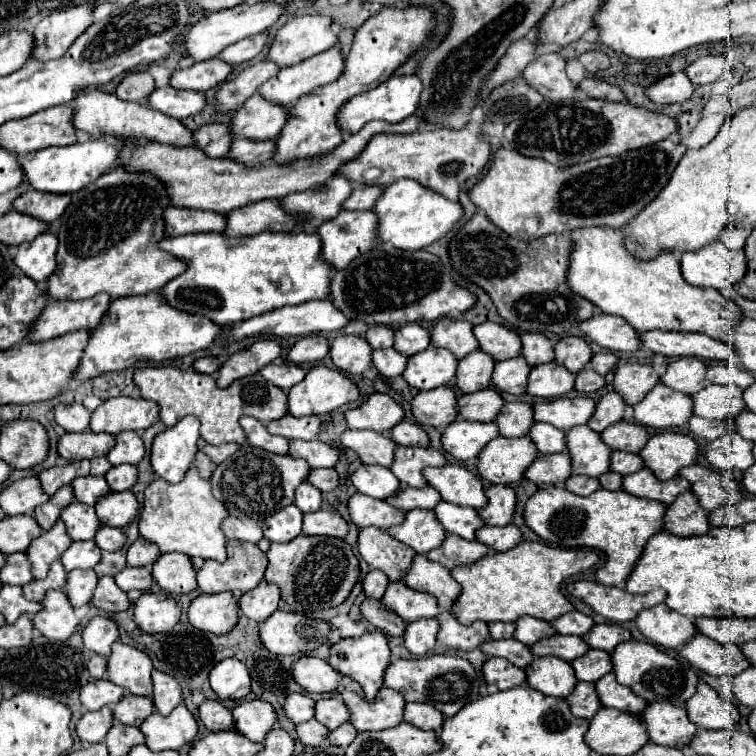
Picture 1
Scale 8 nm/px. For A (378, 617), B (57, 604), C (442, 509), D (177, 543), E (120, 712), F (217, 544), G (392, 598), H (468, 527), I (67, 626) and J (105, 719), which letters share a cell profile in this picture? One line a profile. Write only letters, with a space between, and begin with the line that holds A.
A
B I
C H
D F
E
G
J

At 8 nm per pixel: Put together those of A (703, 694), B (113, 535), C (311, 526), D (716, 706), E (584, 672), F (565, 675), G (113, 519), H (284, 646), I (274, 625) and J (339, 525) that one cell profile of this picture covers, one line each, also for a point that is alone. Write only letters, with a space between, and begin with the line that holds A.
A D
B
C J
E
F
G
H I

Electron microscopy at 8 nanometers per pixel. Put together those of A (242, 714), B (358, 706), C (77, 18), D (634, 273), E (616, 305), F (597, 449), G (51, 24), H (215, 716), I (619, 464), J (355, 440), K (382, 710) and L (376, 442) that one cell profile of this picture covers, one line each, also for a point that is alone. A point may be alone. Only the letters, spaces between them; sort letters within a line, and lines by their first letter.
A
B K
C G
D E
F
H
I
J L

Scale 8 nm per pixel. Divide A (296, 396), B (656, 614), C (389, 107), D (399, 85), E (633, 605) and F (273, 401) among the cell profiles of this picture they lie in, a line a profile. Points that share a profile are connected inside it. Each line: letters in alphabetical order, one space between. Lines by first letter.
A
B
C D
E
F

